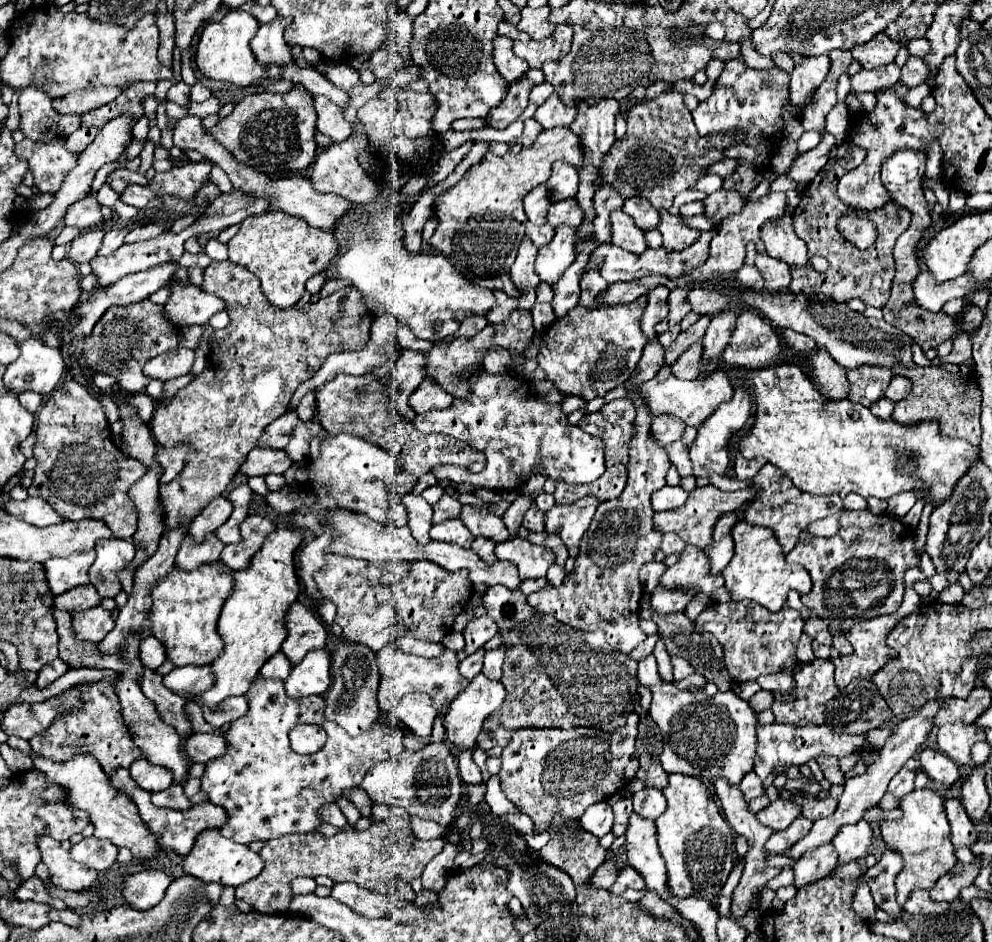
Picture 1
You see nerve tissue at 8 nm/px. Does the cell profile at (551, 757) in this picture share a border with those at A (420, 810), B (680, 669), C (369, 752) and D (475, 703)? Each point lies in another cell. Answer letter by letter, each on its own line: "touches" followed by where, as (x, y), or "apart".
A: apart
B: apart
C: apart
D: apart

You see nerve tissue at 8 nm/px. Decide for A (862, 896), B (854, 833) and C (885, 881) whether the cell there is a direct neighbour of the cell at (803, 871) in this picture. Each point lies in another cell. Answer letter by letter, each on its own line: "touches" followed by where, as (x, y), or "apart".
A: apart
B: touches (835, 851)
C: apart

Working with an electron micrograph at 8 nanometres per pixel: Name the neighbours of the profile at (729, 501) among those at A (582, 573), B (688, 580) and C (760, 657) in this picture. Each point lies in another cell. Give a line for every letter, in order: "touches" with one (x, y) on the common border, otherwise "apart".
A: touches (654, 525)
B: touches (696, 546)
C: apart

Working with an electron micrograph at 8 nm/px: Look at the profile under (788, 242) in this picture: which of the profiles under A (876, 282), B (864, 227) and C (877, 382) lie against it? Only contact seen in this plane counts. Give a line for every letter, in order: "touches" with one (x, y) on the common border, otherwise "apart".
A: touches (807, 252)
B: apart
C: apart

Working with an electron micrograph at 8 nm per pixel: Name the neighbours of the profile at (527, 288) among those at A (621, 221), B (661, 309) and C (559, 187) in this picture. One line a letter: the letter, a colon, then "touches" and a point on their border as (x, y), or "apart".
A: apart
B: apart
C: apart

